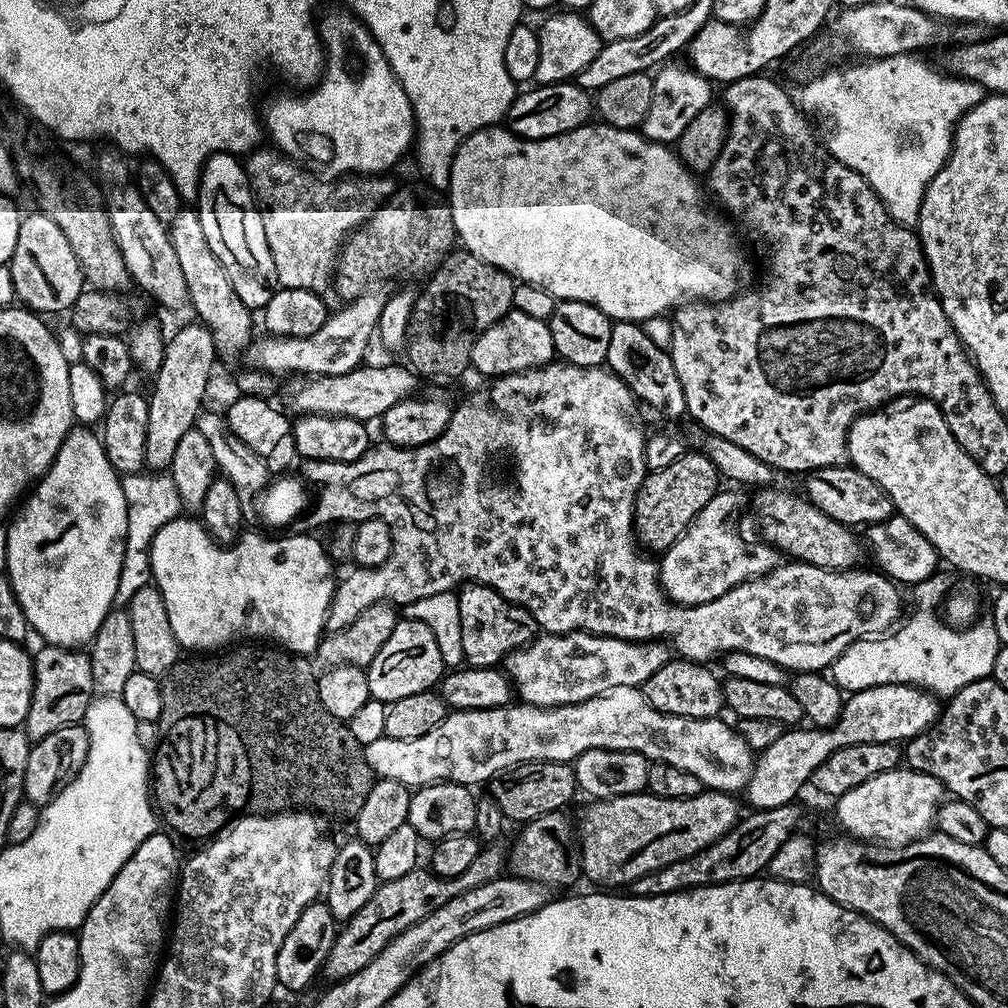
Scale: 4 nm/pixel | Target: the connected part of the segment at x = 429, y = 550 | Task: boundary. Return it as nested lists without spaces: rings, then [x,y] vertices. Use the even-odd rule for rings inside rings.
[[[601,366],[598,368],[594,368],[594,406],[590,406],[590,412],[582,412],[584,416],[584,420],[582,420],[582,426],[580,426],[580,430],[582,432],[578,432],[578,434],[572,434],[572,436],[566,436],[566,434],[558,434],[558,436],[554,436],[554,434],[550,434],[550,436],[538,436],[538,430],[534,432],[532,430],[532,434],[526,434],[524,430],[522,432],[516,432],[516,428],[508,428],[508,422],[504,420],[504,422],[500,422],[498,420],[498,416],[496,416],[496,406],[490,406],[490,398],[487,394],[480,394],[480,396],[472,396],[469,398],[465,404],[457,403],[455,405],[454,411],[452,413],[452,417],[450,418],[450,422],[446,426],[446,430],[441,434],[438,439],[434,442],[430,442],[429,444],[423,444],[422,446],[418,446],[417,448],[396,448],[394,445],[384,442],[381,443],[381,448],[376,448],[376,446],[369,447],[368,451],[365,452],[362,458],[358,458],[352,463],[338,463],[336,460],[316,460],[316,459],[303,459],[300,464],[299,475],[303,478],[305,483],[311,484],[316,488],[316,502],[311,503],[311,506],[307,509],[307,512],[301,514],[298,523],[297,529],[302,534],[306,534],[316,529],[324,524],[328,524],[330,522],[336,523],[360,523],[364,520],[369,520],[373,516],[378,517],[379,520],[385,520],[386,523],[390,526],[390,530],[392,531],[392,553],[390,554],[390,558],[386,558],[386,562],[382,562],[382,566],[378,566],[377,568],[362,568],[359,566],[353,567],[353,572],[349,574],[345,580],[341,579],[339,583],[336,585],[336,589],[332,592],[332,601],[330,602],[330,606],[328,607],[328,618],[326,621],[326,628],[329,632],[337,632],[338,630],[342,630],[346,626],[350,624],[350,622],[354,622],[354,618],[358,618],[358,614],[362,614],[362,610],[366,610],[366,606],[374,606],[375,604],[382,604],[385,602],[391,602],[396,606],[403,606],[405,604],[413,604],[415,600],[421,600],[422,598],[426,598],[430,594],[442,594],[443,592],[451,592],[453,590],[459,589],[461,585],[465,582],[471,582],[474,584],[488,584],[490,585],[494,591],[498,594],[502,594],[507,600],[510,602],[514,602],[515,604],[520,604],[524,609],[530,613],[536,619],[537,625],[545,633],[548,634],[563,634],[565,632],[593,632],[596,636],[613,636],[614,638],[622,638],[623,640],[658,640],[663,641],[664,636],[672,636],[671,643],[674,645],[676,643],[676,648],[681,657],[685,660],[694,660],[697,662],[712,662],[708,660],[712,660],[717,656],[717,658],[723,657],[725,654],[729,652],[745,652],[746,654],[754,654],[758,658],[766,658],[770,662],[774,662],[778,665],[778,667],[787,670],[792,674],[799,674],[801,672],[820,672],[821,670],[827,669],[832,663],[835,662],[839,656],[855,642],[855,640],[863,640],[865,638],[875,638],[881,634],[887,633],[889,629],[893,627],[901,619],[900,611],[904,608],[904,600],[900,597],[901,589],[898,587],[896,581],[889,580],[887,576],[884,575],[883,572],[879,570],[871,570],[872,572],[867,572],[864,569],[864,566],[857,566],[851,570],[833,570],[831,568],[819,568],[818,566],[814,566],[813,564],[801,564],[799,562],[780,562],[777,563],[776,567],[772,569],[772,571],[767,572],[765,576],[759,576],[758,578],[754,578],[753,580],[747,580],[745,584],[739,584],[738,586],[734,586],[730,589],[726,594],[722,594],[722,598],[714,598],[710,602],[706,602],[705,604],[694,604],[691,606],[681,607],[679,604],[673,604],[671,600],[669,600],[668,596],[664,592],[663,586],[660,585],[660,565],[657,563],[655,559],[651,555],[645,554],[642,551],[641,545],[638,543],[636,538],[636,529],[634,527],[636,523],[636,495],[638,494],[638,490],[642,486],[642,482],[644,481],[646,475],[646,465],[644,463],[644,441],[646,439],[646,432],[643,432],[640,429],[640,424],[636,421],[636,416],[631,412],[630,409],[634,406],[637,407],[638,401],[635,396],[632,395],[632,391],[621,382],[618,377],[611,372],[607,367]]]

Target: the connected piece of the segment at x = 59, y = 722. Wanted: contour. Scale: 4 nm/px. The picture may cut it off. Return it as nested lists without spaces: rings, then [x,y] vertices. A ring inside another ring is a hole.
[[[44,646],[40,653],[35,653],[32,661],[32,701],[28,717],[22,728],[29,741],[35,742],[62,730],[71,724],[81,723],[94,698],[92,683],[92,658],[87,651],[59,646]]]

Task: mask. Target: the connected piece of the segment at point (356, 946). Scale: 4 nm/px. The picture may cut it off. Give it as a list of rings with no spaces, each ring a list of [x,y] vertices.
[[[485,843],[478,858],[474,858],[470,867],[457,876],[439,876],[427,867],[424,869],[423,866],[417,866],[393,881],[377,883],[370,902],[366,902],[366,906],[362,906],[358,914],[343,921],[342,927],[337,931],[336,940],[324,960],[323,975],[330,976],[330,980],[334,982],[353,976],[358,970],[362,970],[362,966],[372,961],[395,936],[402,934],[402,930],[422,922],[422,918],[430,918],[430,914],[434,914],[434,910],[442,910],[446,902],[505,875],[508,853],[505,845],[501,844]]]

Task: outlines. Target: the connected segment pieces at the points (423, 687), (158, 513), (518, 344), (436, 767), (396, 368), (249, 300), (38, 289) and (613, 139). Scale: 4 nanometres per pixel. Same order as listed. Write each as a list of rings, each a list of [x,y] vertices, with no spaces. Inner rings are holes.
[[[400,618],[394,626],[394,634],[386,638],[386,646],[378,650],[374,662],[368,665],[366,671],[371,699],[383,700],[385,705],[389,705],[398,698],[410,698],[410,694],[435,689],[445,675],[446,665],[442,662],[438,642],[430,626]]]
[[[162,472],[127,473],[121,477],[121,484],[127,504],[127,544],[124,547],[123,570],[115,594],[115,605],[118,606],[125,605],[142,586],[151,583],[149,550],[153,536],[166,522],[177,519],[182,510],[180,495],[171,475]]]
[[[513,310],[477,336],[472,343],[471,367],[477,368],[482,375],[488,376],[487,378],[499,378],[553,363],[555,356],[554,338],[547,323],[538,318],[530,318],[530,314]]]
[[[618,686],[589,700],[557,708],[538,708],[520,702],[515,704],[480,711],[451,711],[442,723],[430,730],[430,734],[422,734],[422,738],[390,738],[384,735],[378,738],[378,742],[363,745],[364,757],[379,779],[397,780],[410,790],[441,782],[473,787],[482,782],[487,783],[498,773],[520,764],[528,764],[530,761],[573,763],[583,752],[595,748],[635,752],[644,752],[646,749],[649,761],[678,766],[678,770],[694,774],[694,778],[698,778],[705,789],[717,792],[739,793],[739,788],[740,791],[747,789],[752,777],[753,750],[746,746],[733,725],[731,728],[724,718],[690,718],[659,712],[654,706],[650,706],[640,688]]]
[[[384,364],[381,368],[359,366],[344,375],[295,375],[289,379],[286,394],[294,411],[300,414],[346,416],[372,422],[390,410],[394,402],[417,391],[417,373],[401,364]]]
[[[215,152],[208,157],[200,173],[198,211],[206,242],[210,242],[210,250],[214,250],[218,262],[222,262],[238,298],[242,298],[248,308],[263,310],[278,287],[274,258],[266,242],[266,230],[262,230],[260,209],[245,165],[236,160],[239,159],[230,152]]]
[[[35,210],[23,217],[18,230],[18,246],[10,261],[12,285],[16,291],[15,299],[23,307],[37,313],[64,312],[71,309],[73,302],[85,291],[84,272],[80,269],[78,258],[66,242],[66,234],[48,217],[43,210]]]
[[[589,122],[566,134],[558,134],[541,140],[523,140],[520,136],[509,132],[507,127],[493,126],[472,133],[461,144],[460,149],[456,152],[456,157],[452,159],[446,191],[452,195],[450,207],[455,231],[461,237],[462,235],[469,236],[476,244],[488,244],[488,248],[477,247],[475,254],[478,258],[490,262],[490,266],[498,266],[517,281],[533,284],[546,290],[551,296],[556,297],[557,301],[577,300],[593,304],[613,321],[643,322],[655,316],[671,313],[681,304],[692,301],[730,300],[737,295],[738,289],[741,287],[741,285],[739,286],[740,248],[736,245],[736,236],[728,229],[729,221],[719,211],[716,211],[717,213],[707,212],[704,209],[704,204],[700,201],[700,192],[696,189],[696,180],[697,177],[694,173],[681,162],[680,157],[669,145],[650,141],[639,131],[631,128],[615,128],[612,124]]]

